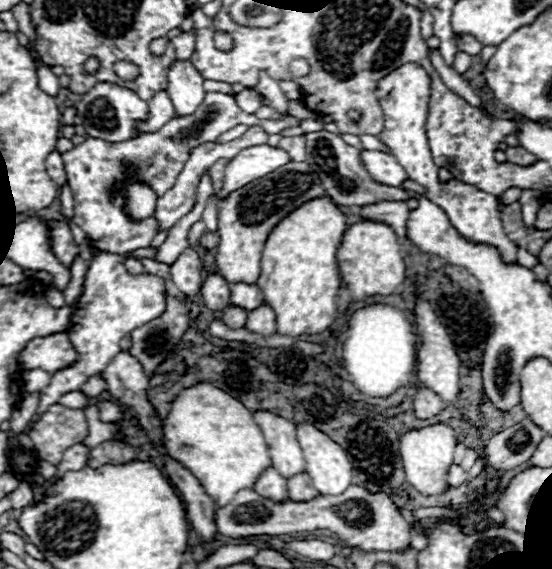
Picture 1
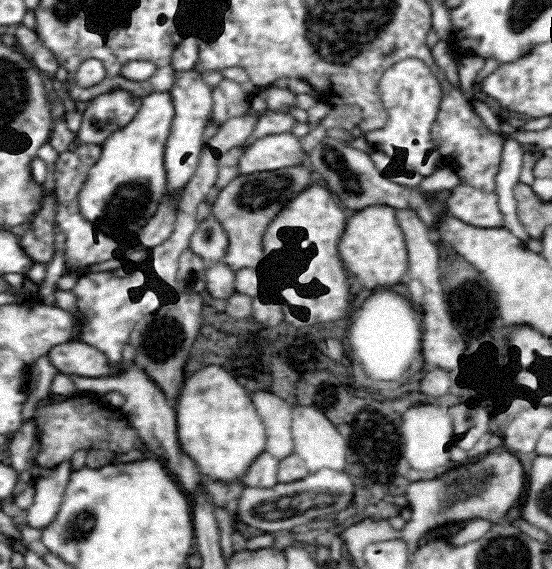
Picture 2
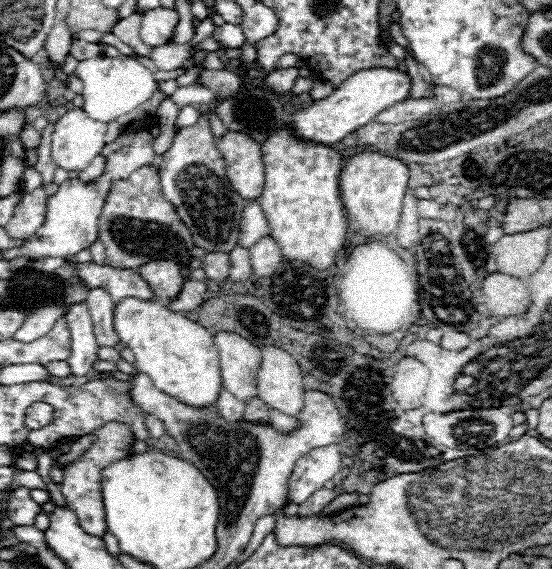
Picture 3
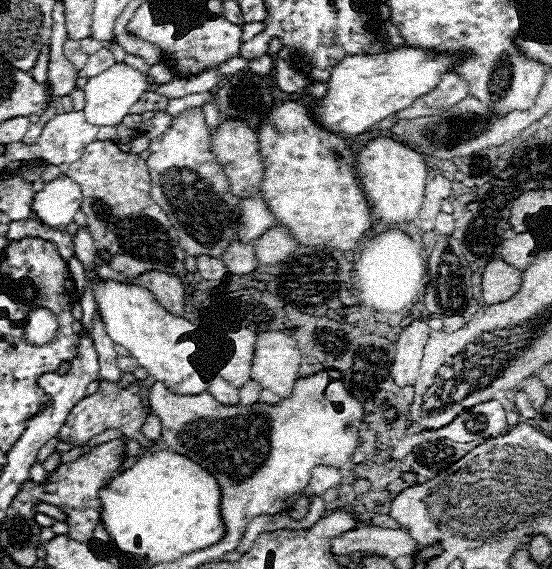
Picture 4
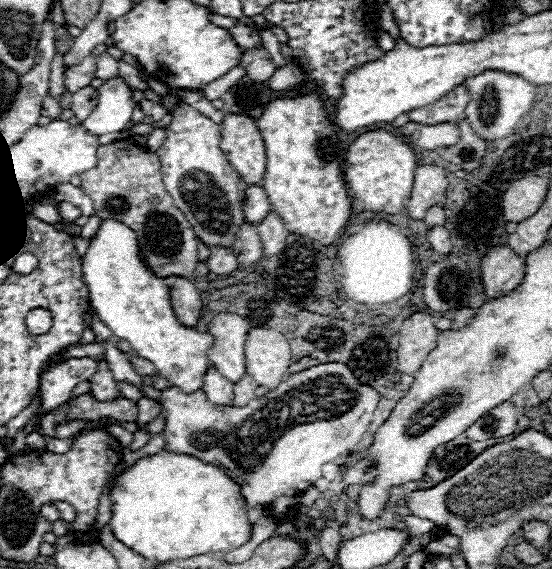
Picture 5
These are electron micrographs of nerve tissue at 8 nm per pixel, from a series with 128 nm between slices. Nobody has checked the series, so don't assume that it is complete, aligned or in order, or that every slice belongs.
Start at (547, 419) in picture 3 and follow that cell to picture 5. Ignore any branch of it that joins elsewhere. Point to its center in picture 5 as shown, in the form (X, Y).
(545, 384)

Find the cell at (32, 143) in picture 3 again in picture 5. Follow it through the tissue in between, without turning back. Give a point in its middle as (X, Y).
(34, 85)

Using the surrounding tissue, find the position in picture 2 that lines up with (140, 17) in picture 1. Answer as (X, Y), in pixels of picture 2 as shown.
(145, 15)

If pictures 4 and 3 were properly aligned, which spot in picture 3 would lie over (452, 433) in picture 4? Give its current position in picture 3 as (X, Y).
(455, 441)

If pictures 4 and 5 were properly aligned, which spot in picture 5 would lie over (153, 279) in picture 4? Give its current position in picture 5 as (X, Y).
(165, 279)

